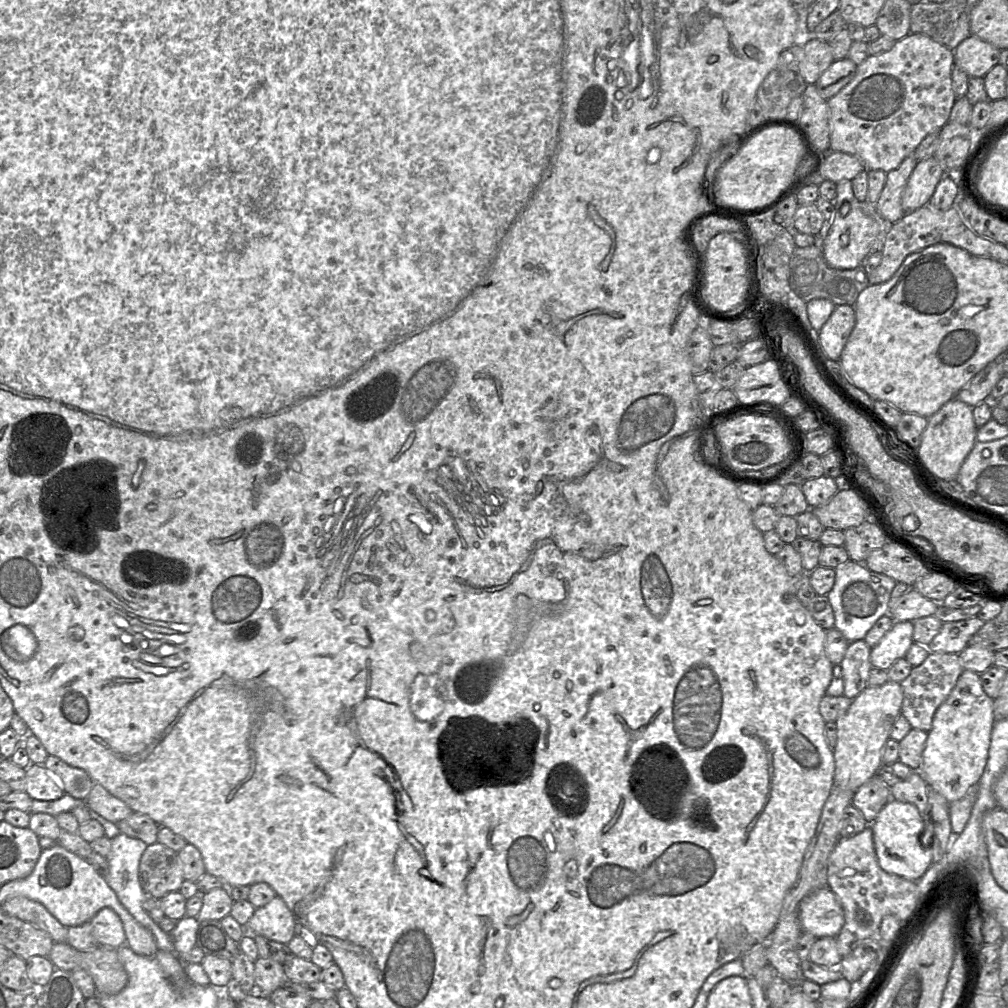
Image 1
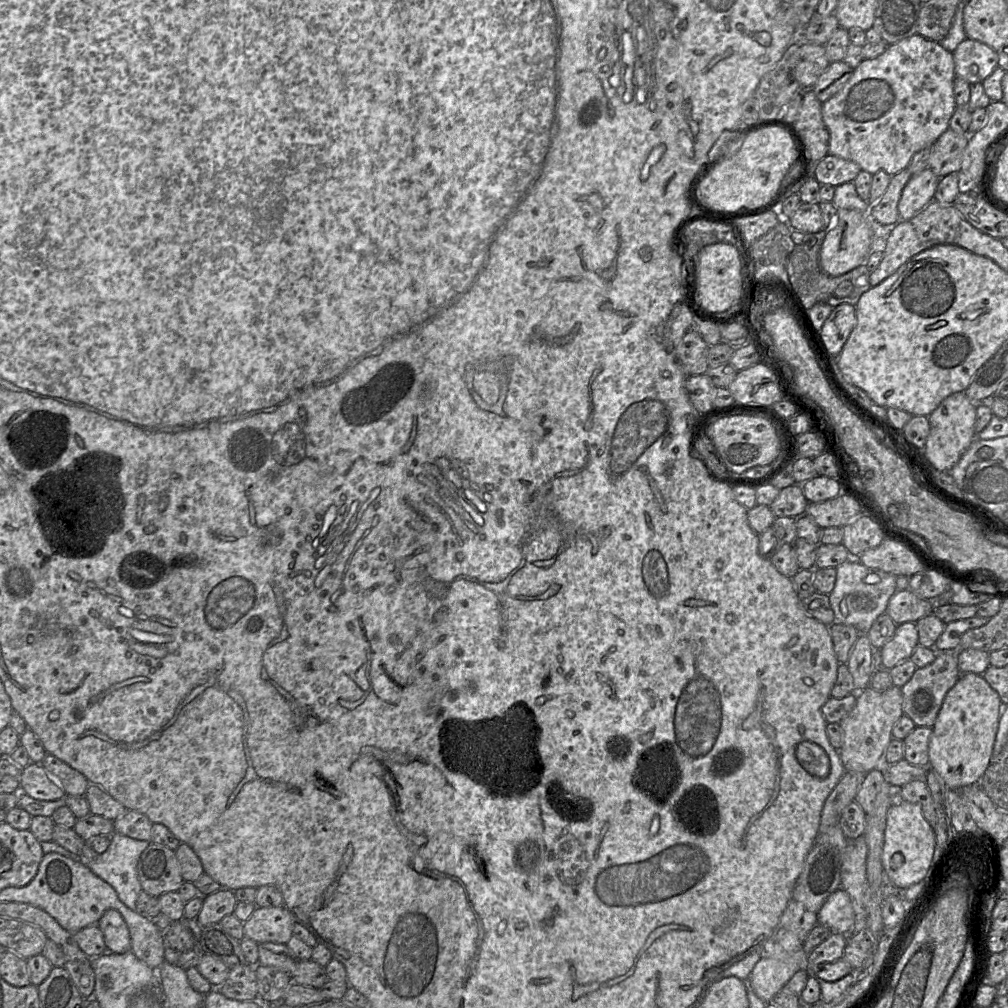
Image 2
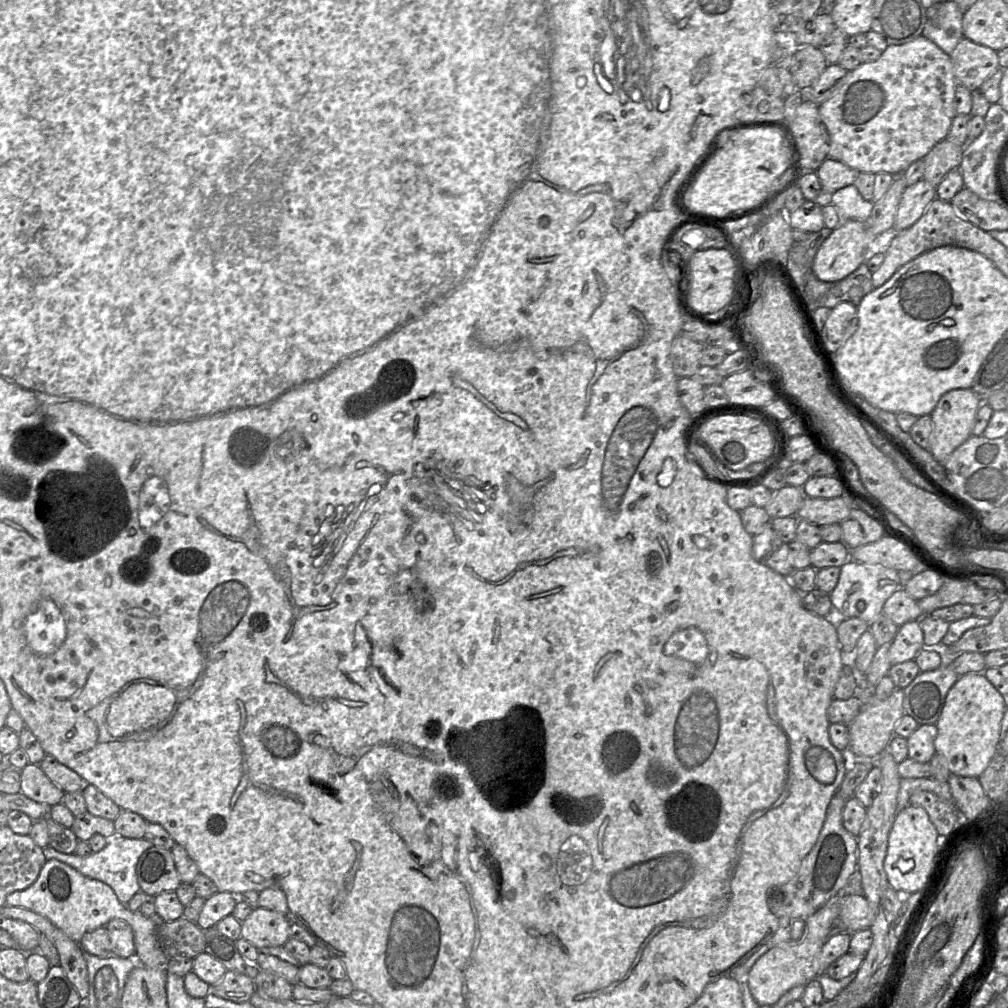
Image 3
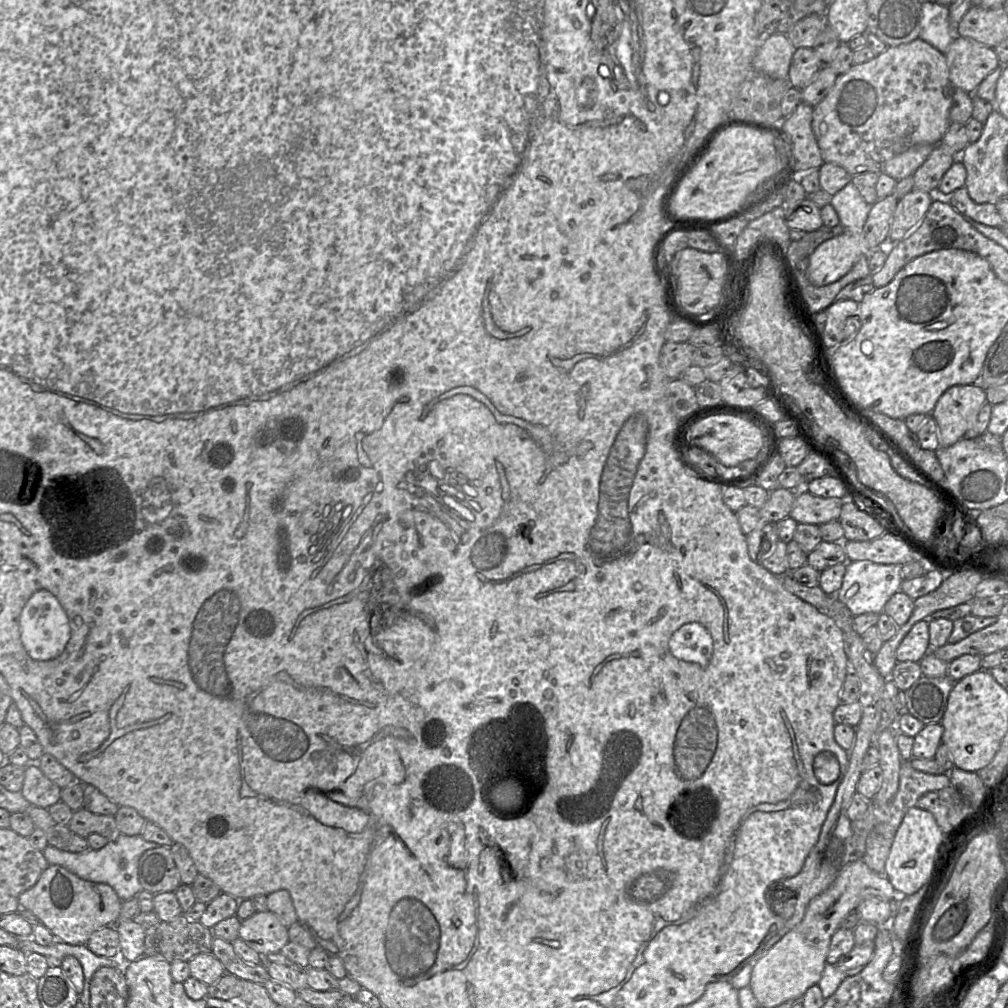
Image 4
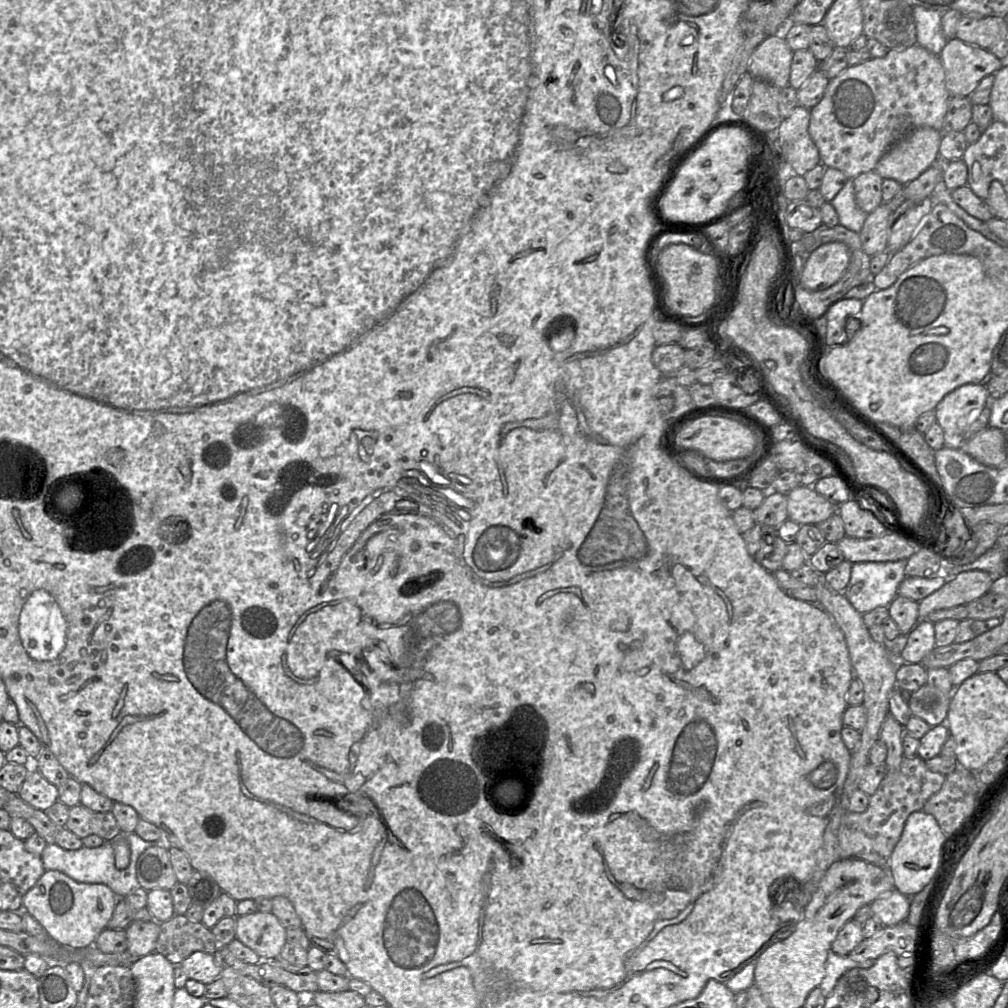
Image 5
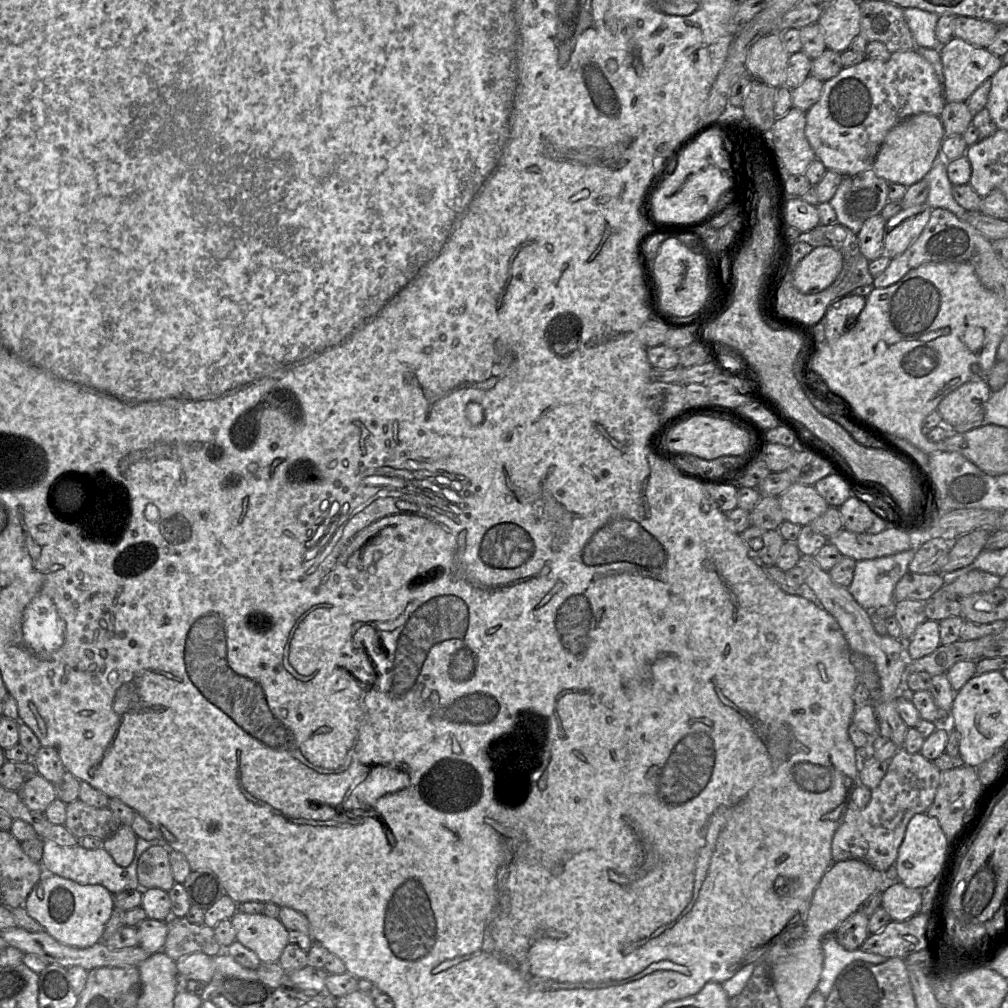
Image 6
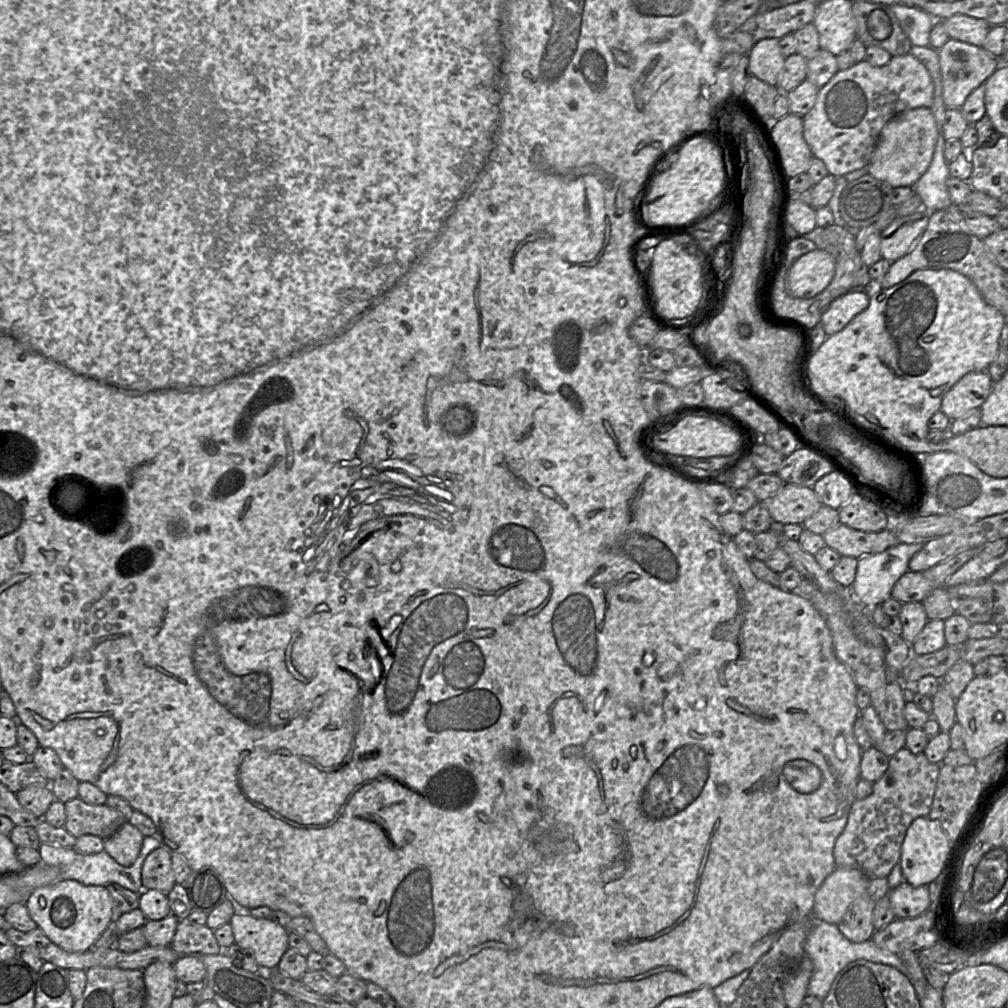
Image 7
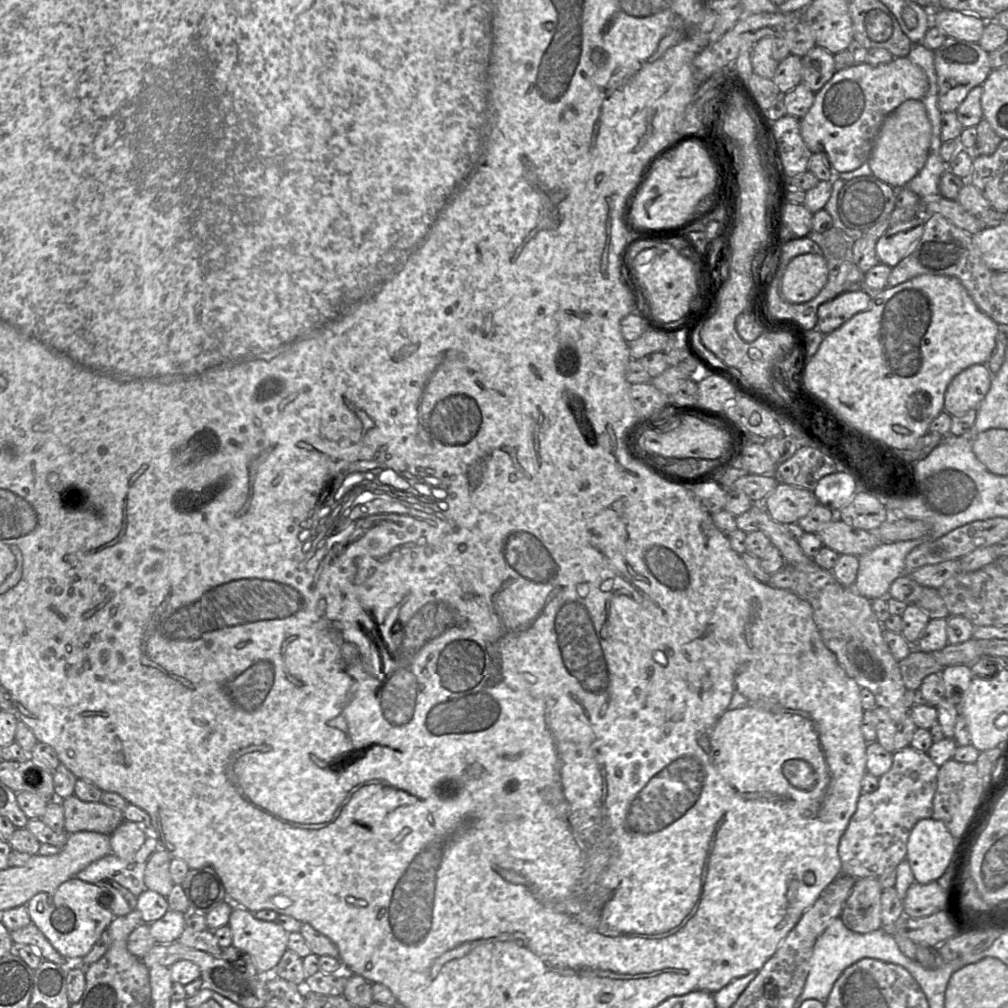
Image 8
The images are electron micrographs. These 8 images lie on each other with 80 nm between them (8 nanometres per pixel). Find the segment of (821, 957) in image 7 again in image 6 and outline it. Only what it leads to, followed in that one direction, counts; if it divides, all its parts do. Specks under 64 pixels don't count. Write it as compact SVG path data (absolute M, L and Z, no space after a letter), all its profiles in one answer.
M835 935L826 936L822 942L824 953L823 968L816 990L827 998L841 971L855 961L870 964L882 964L887 958L878 954L867 953L861 949L846 950L837 941Z

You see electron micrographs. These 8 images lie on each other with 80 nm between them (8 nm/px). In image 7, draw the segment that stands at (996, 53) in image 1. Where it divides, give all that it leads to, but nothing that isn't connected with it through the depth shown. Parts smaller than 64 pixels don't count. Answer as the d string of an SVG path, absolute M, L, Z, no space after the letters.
M949 38L938 50L942 76L942 97L949 108L961 108L967 96L1001 65L1001 59L989 54L983 47Z

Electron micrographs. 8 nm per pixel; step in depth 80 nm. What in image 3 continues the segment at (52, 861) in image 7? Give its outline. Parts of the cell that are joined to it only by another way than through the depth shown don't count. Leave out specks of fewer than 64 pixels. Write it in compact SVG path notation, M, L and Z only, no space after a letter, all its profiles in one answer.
M114 834L108 838L107 845L101 851L92 851L88 856L79 856L75 853L62 853L51 846L43 848L43 853L46 860L59 860L78 870L84 876L106 883L113 889L118 900L122 904L127 905L132 897L141 890L136 874L137 862L142 853L153 845L151 841L145 838L134 839L124 837L120 834Z

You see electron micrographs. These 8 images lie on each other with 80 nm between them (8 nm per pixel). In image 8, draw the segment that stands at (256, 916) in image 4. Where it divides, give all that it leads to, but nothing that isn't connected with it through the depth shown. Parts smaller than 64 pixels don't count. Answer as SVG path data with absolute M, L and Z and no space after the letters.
M245 908L232 909L228 925L232 945L251 956L258 975L273 974L288 948L288 932L275 921L257 919Z

